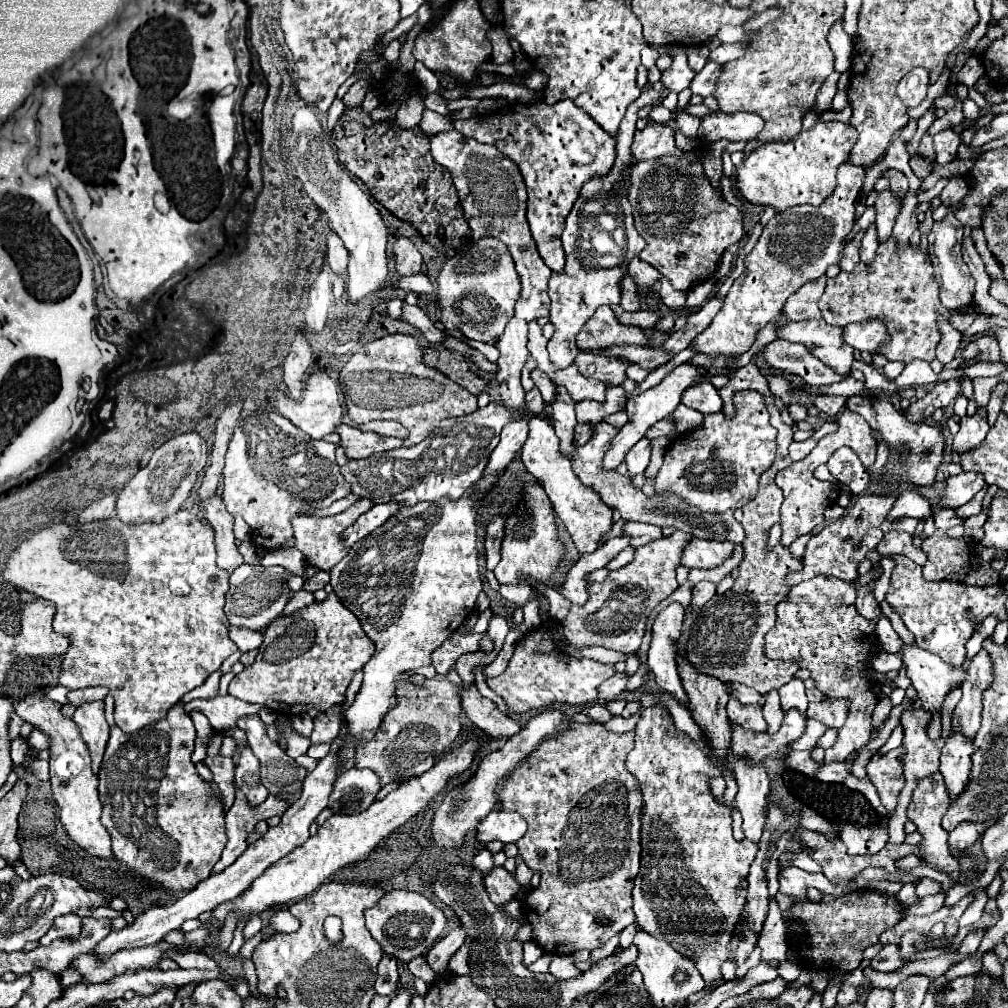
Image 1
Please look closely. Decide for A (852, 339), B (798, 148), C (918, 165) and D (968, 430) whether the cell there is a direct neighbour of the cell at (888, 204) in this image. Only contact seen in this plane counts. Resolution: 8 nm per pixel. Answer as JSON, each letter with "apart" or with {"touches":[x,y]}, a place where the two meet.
{"A":"apart","B":"apart","C":"apart","D":"apart"}

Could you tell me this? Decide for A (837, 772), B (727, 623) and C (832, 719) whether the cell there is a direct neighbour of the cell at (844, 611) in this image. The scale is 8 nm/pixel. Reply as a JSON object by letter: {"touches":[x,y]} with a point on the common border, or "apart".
{"A":{"touches":[837,761]},"B":{"touches":[772,628]},"C":{"touches":[848,707]}}

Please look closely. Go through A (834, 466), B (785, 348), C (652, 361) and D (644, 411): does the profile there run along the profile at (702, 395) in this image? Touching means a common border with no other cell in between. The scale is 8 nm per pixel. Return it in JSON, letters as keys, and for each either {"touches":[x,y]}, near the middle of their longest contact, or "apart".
{"A":"apart","B":"apart","C":"apart","D":{"touches":[686,388]}}

